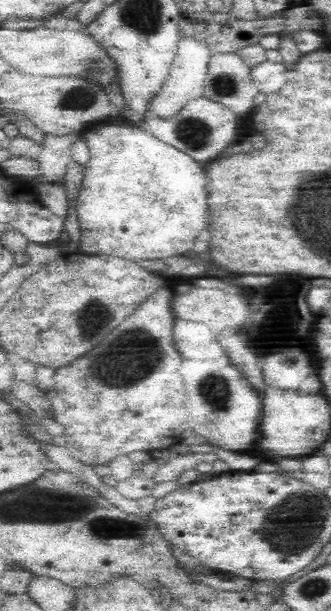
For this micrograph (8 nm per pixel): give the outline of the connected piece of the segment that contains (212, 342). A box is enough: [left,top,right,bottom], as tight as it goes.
[172,316,219,361]

